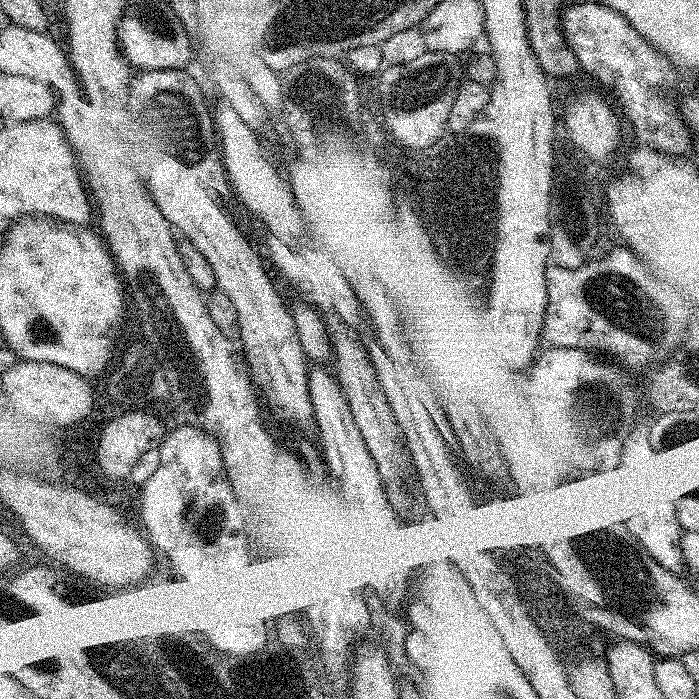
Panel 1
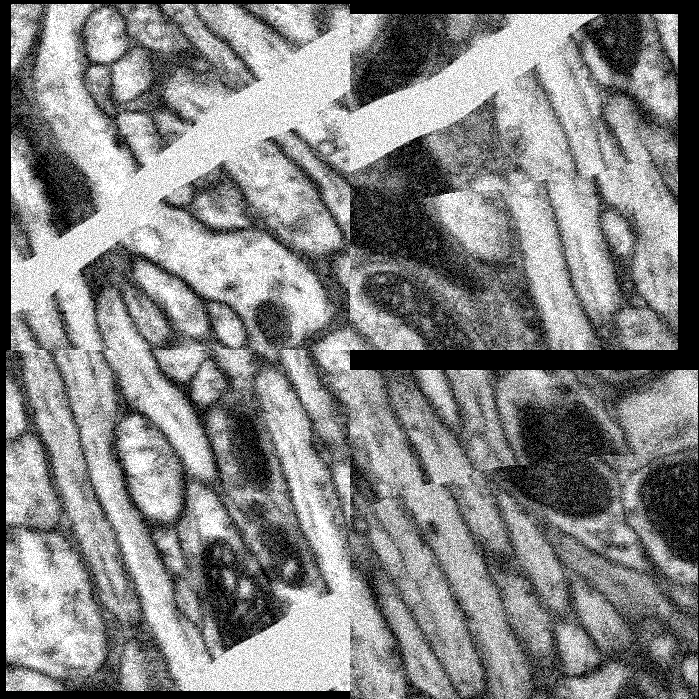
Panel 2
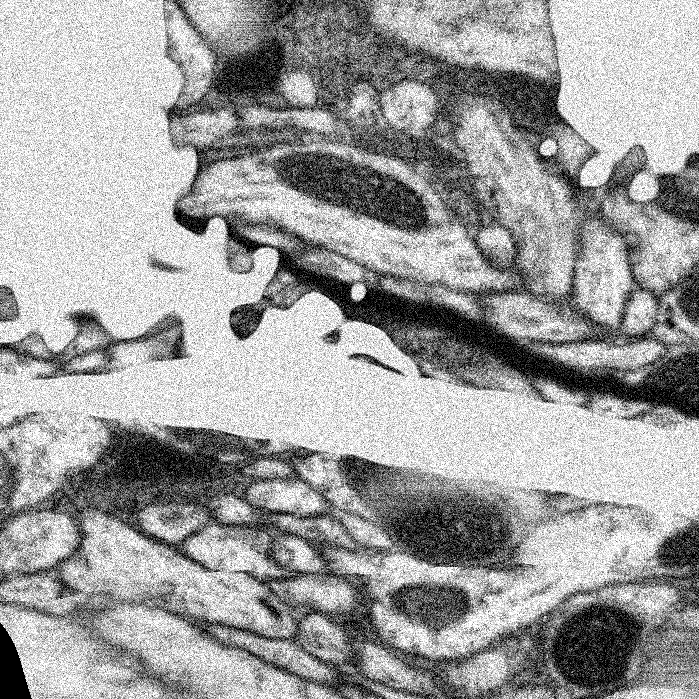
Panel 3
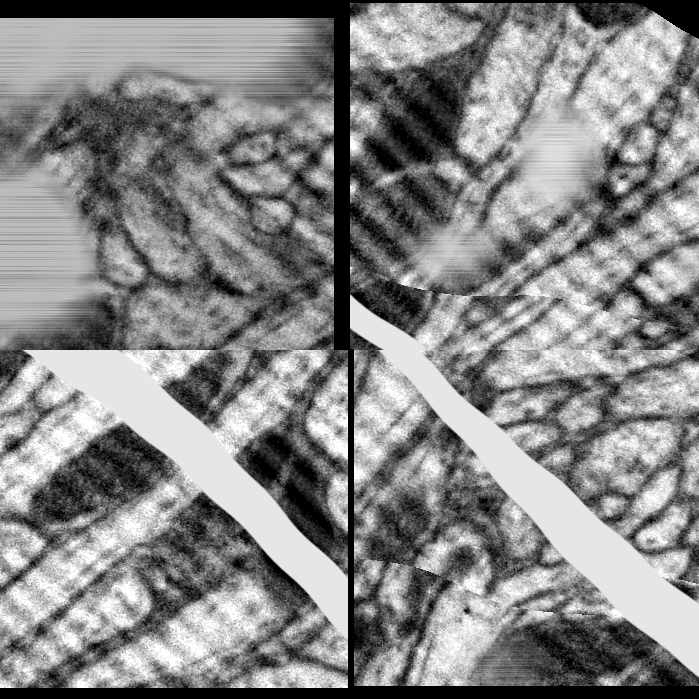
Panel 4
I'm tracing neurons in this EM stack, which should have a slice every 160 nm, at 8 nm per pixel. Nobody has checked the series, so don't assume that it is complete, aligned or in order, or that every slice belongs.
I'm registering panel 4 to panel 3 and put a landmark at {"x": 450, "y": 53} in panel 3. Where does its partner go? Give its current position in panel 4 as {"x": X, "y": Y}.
{"x": 115, "y": 654}

